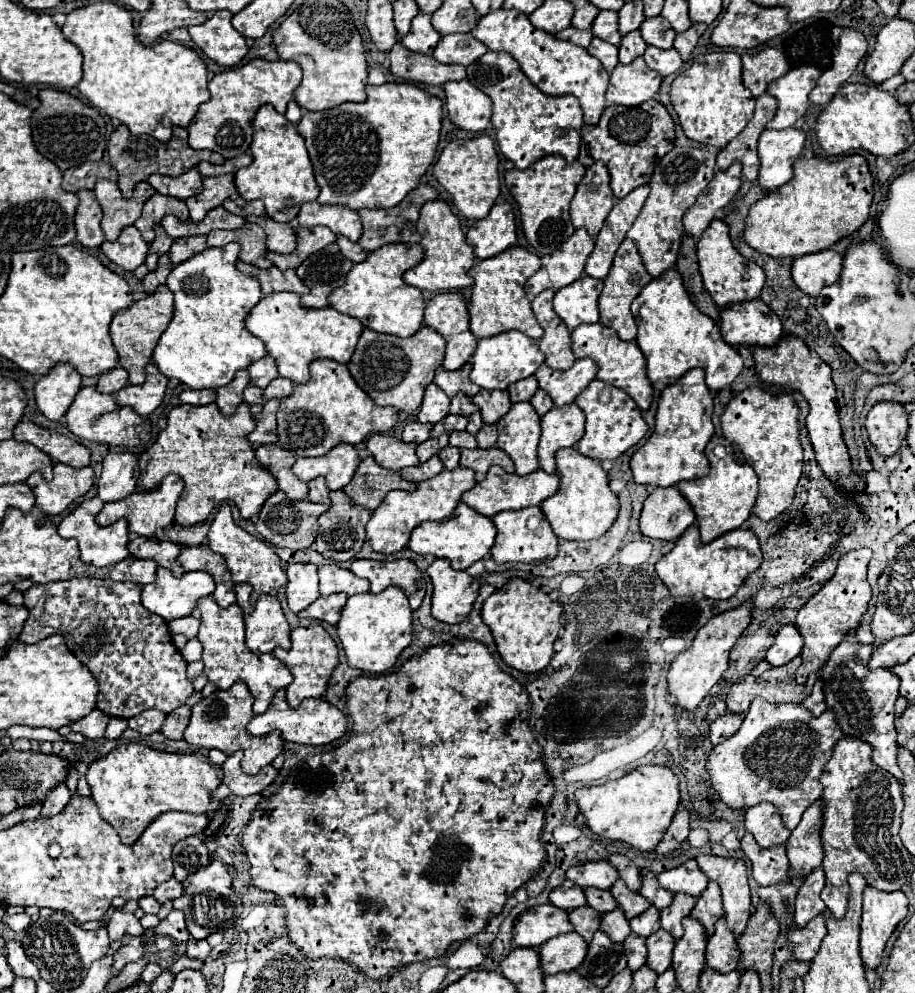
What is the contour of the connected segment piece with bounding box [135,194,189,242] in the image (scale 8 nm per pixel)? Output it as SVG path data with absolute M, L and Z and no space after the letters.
M155 194L153 198L149 198L145 202L145 208L143 208L143 214L141 218L135 222L135 228L143 234L143 238L147 242L151 242L155 238L155 232L153 228L161 222L163 216L167 214L173 214L173 216L179 216L179 220L189 220L189 212L187 212L187 206L183 200L179 198L171 198L171 196L163 196L163 194Z

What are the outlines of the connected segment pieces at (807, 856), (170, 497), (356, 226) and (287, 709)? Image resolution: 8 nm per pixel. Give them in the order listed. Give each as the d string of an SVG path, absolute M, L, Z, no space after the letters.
M821 798L805 810L801 822L787 840L787 856L791 870L797 876L811 874L811 870L819 868L823 862L821 836L817 836L817 828L821 828Z
M169 474L161 480L161 484L155 490L149 490L149 492L137 490L131 496L119 500L119 502L105 504L105 508L97 514L97 522L101 526L109 526L109 524L117 522L119 518L127 518L131 532L135 532L139 536L145 536L145 538L151 538L151 536L155 536L157 530L163 530L169 524L173 524L175 506L177 506L177 500L179 500L181 492L183 492L183 480L177 474Z
M305 202L297 214L299 224L305 228L313 226L329 226L331 232L343 234L349 240L359 240L363 234L361 218L355 210L335 204L319 204L319 202Z
M281 690L273 696L269 708L263 714L253 716L253 720L247 726L247 732L253 736L269 734L273 730L281 730L281 734L287 742L323 746L323 744L331 744L333 740L339 740L347 732L347 718L341 710L337 710L323 698L309 698L309 700L303 700L299 704L299 708L291 708L285 700L285 690Z

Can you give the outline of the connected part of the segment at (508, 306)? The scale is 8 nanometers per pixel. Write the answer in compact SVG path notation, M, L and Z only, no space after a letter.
M511 246L505 252L481 260L471 268L471 276L475 282L473 282L473 296L469 302L469 316L471 316L471 332L479 340L509 330L519 330L535 340L543 336L543 328L535 320L531 312L531 302L525 294L527 278L535 274L539 268L541 268L541 258L521 246Z

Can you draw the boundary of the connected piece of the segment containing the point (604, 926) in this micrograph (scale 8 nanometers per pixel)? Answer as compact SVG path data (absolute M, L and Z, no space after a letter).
M621 908L613 910L613 912L607 912L601 920L601 930L609 934L609 938L613 942L623 942L629 934L631 934L631 928L629 928L629 920L625 918L625 912Z

